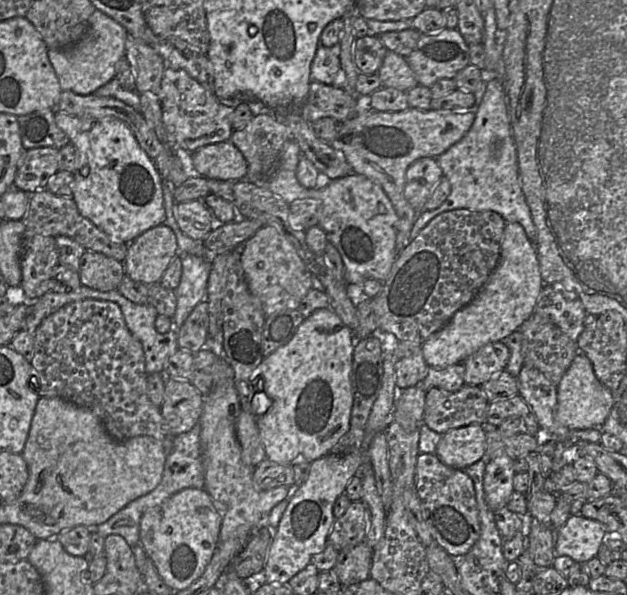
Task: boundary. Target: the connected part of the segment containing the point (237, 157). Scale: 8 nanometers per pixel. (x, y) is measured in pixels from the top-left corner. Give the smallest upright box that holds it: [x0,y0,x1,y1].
[190,141,248,180]

